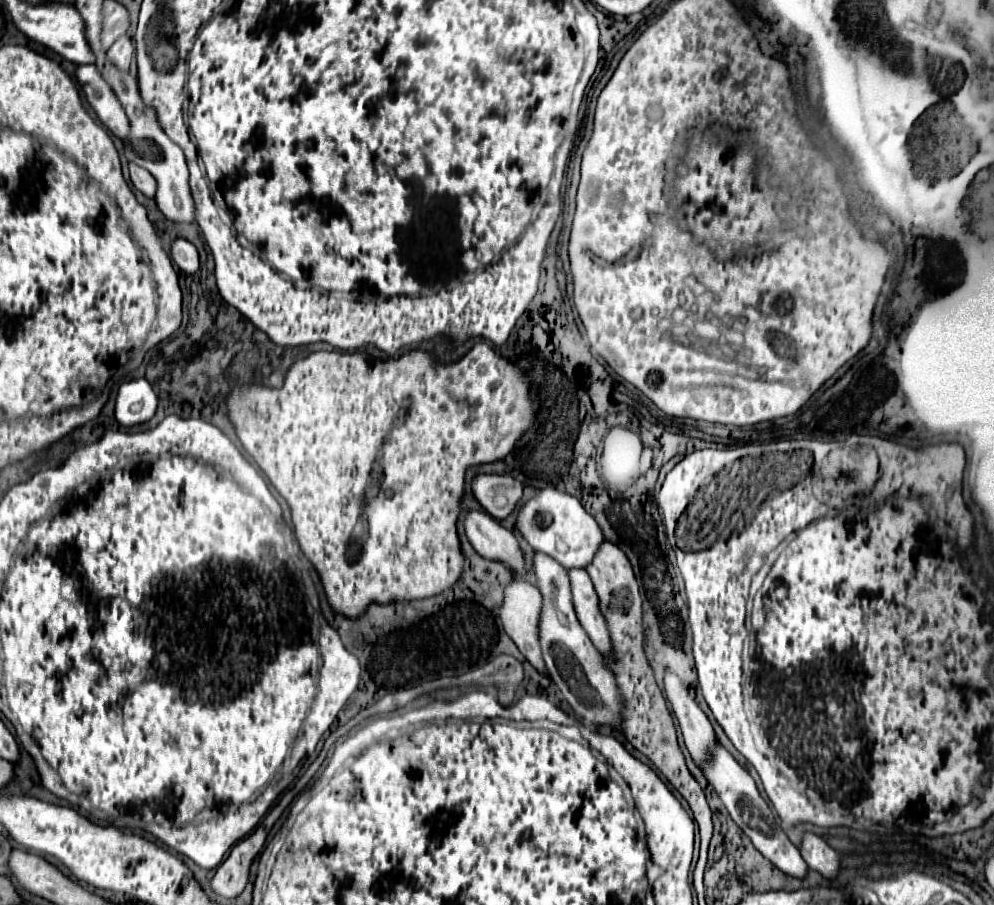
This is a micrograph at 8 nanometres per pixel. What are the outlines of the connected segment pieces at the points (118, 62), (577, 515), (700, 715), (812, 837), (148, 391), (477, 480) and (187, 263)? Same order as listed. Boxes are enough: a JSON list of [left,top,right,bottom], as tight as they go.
[[106,36,134,72],[516,488,604,568],[664,674,714,764],[798,832,840,878],[116,378,158,426],[472,474,522,520],[170,238,200,274]]

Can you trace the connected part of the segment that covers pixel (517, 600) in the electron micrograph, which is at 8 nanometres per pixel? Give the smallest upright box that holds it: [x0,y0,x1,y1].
[500,578,546,672]

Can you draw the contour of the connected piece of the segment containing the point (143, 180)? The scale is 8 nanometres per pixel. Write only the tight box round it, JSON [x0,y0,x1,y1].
[130,164,156,198]

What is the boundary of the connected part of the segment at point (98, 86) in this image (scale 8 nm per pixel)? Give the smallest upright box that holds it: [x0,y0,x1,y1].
[74,64,130,140]

